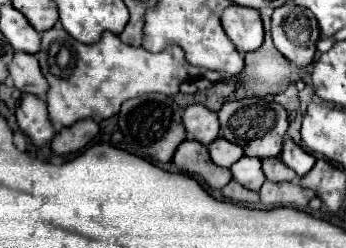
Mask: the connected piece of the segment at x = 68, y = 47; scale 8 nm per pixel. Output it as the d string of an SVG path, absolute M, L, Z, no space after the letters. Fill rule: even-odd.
M51 28L41 36L37 60L51 86L47 92L47 110L55 126L71 126L83 118L93 118L97 122L111 118L125 100L141 94L161 92L175 96L181 82L189 76L189 64L179 46L171 44L163 52L153 54L123 44L119 36L111 32L103 32L101 40L95 44L81 44L63 28Z

